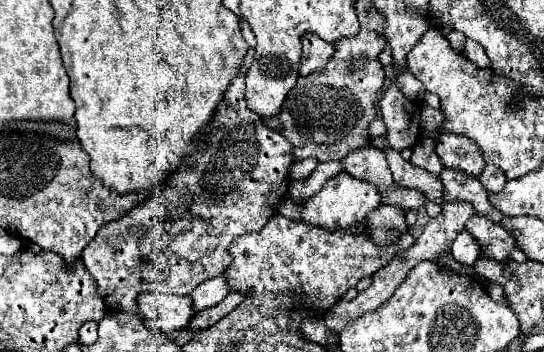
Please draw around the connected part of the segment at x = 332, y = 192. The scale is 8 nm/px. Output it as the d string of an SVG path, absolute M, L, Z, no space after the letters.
M342 173L342 175L336 175L336 177L328 179L324 183L322 191L318 191L316 195L312 195L306 201L306 209L304 209L302 221L312 223L316 227L330 229L330 231L348 229L348 227L352 227L356 223L364 223L366 215L370 211L374 211L378 205L380 205L380 193L376 191L374 185L370 185L366 181L360 181L360 179L354 179L348 173Z

